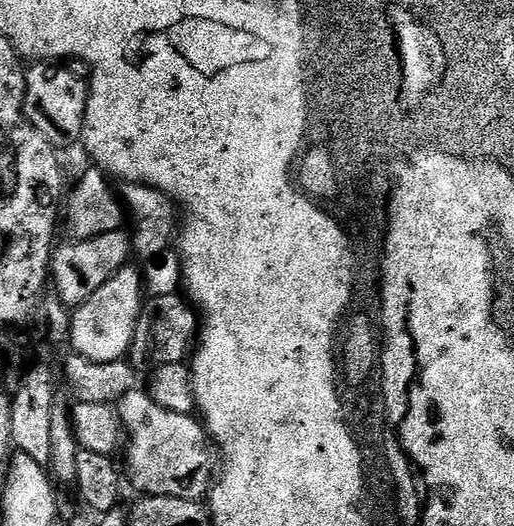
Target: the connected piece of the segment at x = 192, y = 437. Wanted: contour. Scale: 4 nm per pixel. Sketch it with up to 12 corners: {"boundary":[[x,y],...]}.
{"boundary":[[142,388],[119,399],[125,474],[203,502],[221,462],[198,417]]}

